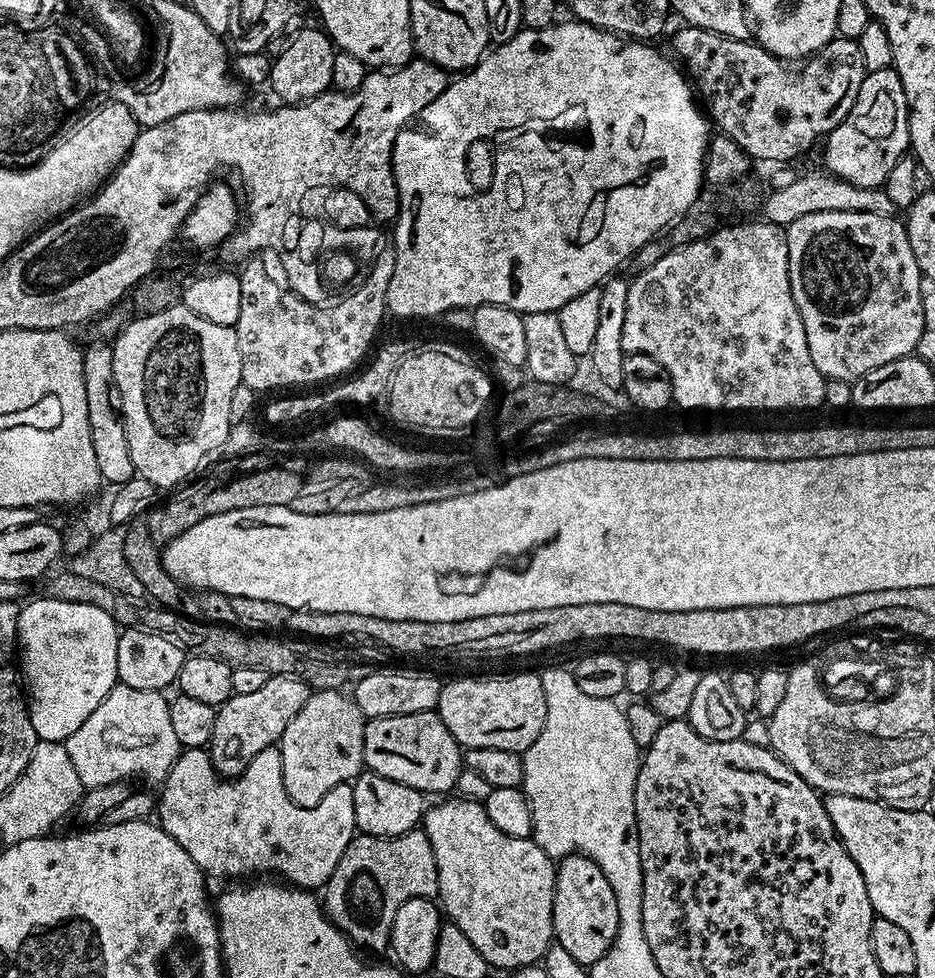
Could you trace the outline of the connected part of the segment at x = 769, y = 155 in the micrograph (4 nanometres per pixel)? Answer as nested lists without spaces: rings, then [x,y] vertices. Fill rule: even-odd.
[[[680,26],[677,30],[672,40],[672,52],[671,55],[686,69],[699,99],[706,105],[711,123],[715,127],[717,124],[721,128],[719,131],[731,138],[753,161],[792,162],[788,160],[810,151],[815,140],[823,141],[843,122],[846,114],[854,110],[858,90],[862,90],[862,82],[869,74],[866,62],[862,62],[859,40],[841,35],[822,46],[822,50],[808,57],[799,67],[790,66],[789,61],[778,59],[751,39],[735,40],[710,30],[687,26]]]

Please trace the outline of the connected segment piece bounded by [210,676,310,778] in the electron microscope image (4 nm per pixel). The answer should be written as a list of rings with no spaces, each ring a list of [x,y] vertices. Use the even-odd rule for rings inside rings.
[[[269,676],[257,692],[234,694],[225,704],[219,705],[214,718],[214,734],[210,745],[212,764],[225,778],[241,776],[262,754],[262,750],[279,745],[286,726],[306,706],[310,695],[303,676]]]

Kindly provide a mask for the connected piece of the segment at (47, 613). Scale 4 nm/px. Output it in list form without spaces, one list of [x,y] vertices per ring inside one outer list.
[[[45,598],[31,600],[21,607],[16,627],[18,668],[28,695],[30,726],[34,726],[37,740],[63,742],[71,738],[74,730],[78,730],[78,726],[82,726],[82,722],[86,722],[94,710],[98,710],[106,694],[110,694],[112,687],[117,684],[120,632],[110,613],[97,606]]]

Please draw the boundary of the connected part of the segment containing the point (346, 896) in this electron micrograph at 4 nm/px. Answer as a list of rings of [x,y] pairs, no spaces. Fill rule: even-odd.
[[[422,830],[401,836],[357,834],[352,837],[350,846],[346,846],[342,858],[338,858],[334,874],[330,874],[322,889],[322,907],[328,913],[328,919],[353,945],[387,953],[398,906],[410,898],[435,897],[439,891],[434,850],[430,838]]]

